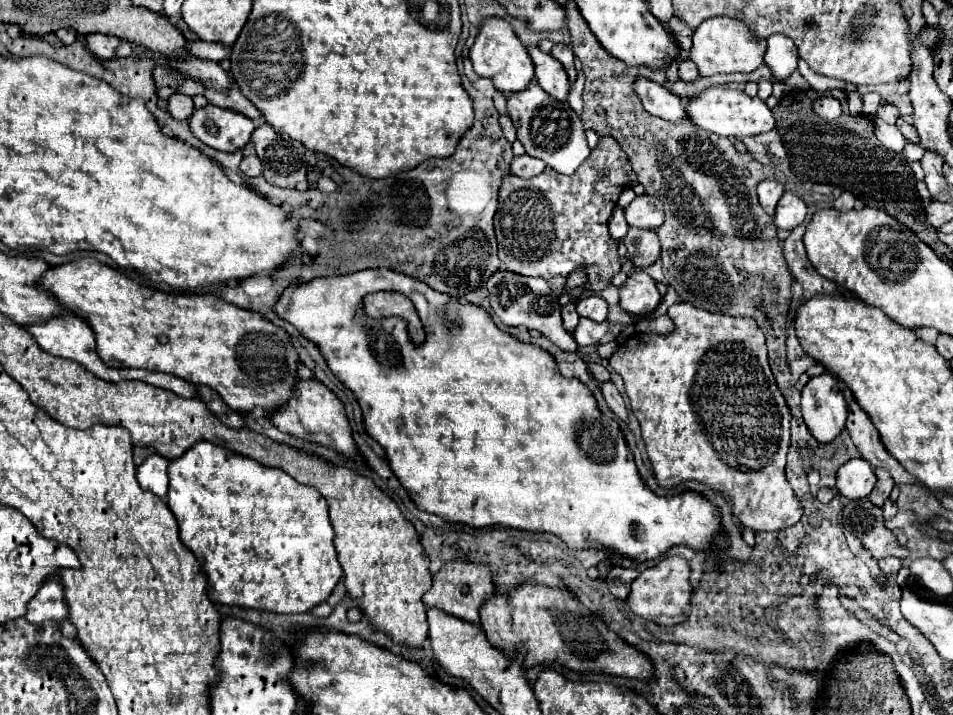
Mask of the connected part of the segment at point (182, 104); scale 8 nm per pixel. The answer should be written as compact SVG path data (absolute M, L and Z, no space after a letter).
M174 93L170 99L168 99L168 113L178 119L178 121L184 121L192 115L194 111L194 103L192 103L192 97L186 97L186 95L180 95L180 93Z

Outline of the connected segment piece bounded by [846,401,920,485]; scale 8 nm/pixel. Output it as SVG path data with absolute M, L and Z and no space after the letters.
M856 401L852 403L850 411L848 411L848 421L846 421L846 431L850 433L854 445L858 447L860 455L872 465L872 467L884 467L890 471L894 483L898 485L920 485L920 481L916 477L912 477L882 445L880 435L876 431L876 427L872 425L872 421L868 419L868 415L856 405Z

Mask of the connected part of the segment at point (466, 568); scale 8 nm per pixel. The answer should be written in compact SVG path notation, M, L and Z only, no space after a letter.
M452 561L452 565L444 565L438 573L432 575L432 589L422 597L426 607L438 607L450 615L456 615L470 623L480 623L478 611L482 601L486 601L494 593L492 573L484 569L484 565L472 565L472 561Z

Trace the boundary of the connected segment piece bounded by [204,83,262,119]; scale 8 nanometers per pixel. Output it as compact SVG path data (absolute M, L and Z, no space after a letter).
M232 83L232 89L228 93L216 93L216 91L204 91L204 97L208 99L208 103L212 105L218 105L222 109L232 109L232 111L238 111L250 119L260 119L262 115L256 111L254 105L248 103L248 99L240 93L238 85Z

